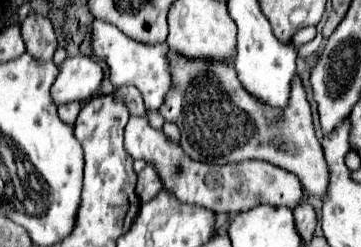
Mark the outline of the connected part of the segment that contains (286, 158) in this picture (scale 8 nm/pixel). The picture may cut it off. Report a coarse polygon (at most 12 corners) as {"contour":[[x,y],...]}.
{"contour":[[170,51],[158,111],[194,161],[262,159],[320,199],[328,167],[298,75],[278,109],[230,61]]}

